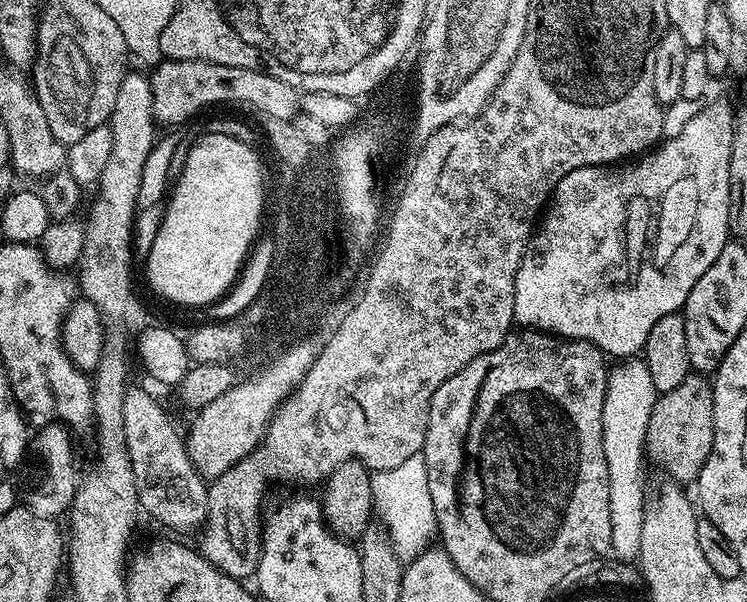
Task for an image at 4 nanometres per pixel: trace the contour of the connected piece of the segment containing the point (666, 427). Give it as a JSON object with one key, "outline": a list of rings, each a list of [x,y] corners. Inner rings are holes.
{"outline":[[[690,374],[682,382],[682,386],[674,386],[674,390],[657,395],[656,405],[650,414],[650,426],[646,426],[646,442],[644,450],[649,461],[661,464],[669,472],[671,479],[681,486],[688,486],[695,481],[702,470],[706,458],[714,442],[714,402],[712,401],[712,385],[703,375]]]}

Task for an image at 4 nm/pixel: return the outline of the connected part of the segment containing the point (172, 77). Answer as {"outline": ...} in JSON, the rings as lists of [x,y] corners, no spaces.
{"outline":[[[165,60],[151,73],[152,114],[157,125],[174,126],[191,118],[195,112],[211,104],[245,104],[261,112],[268,120],[290,120],[300,112],[300,96],[286,82],[258,70],[242,70],[238,66],[218,66],[201,60]]]}

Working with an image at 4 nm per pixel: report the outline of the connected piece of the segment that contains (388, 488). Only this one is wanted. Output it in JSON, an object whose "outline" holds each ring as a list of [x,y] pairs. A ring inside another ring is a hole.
{"outline":[[[423,455],[406,458],[406,462],[402,462],[402,466],[394,470],[375,473],[372,478],[372,503],[379,523],[386,529],[392,539],[394,550],[400,557],[419,556],[433,543],[438,525],[434,514],[434,502],[428,489]]]}

